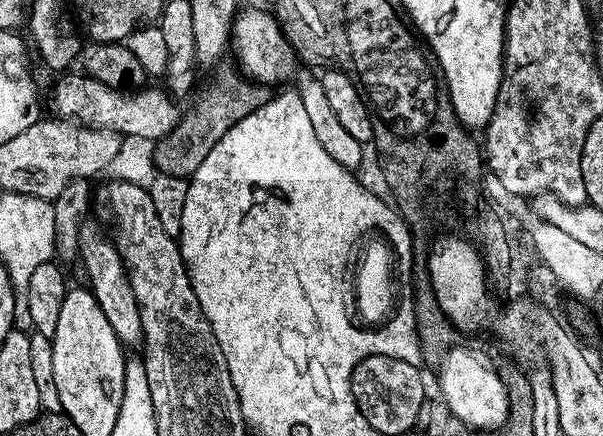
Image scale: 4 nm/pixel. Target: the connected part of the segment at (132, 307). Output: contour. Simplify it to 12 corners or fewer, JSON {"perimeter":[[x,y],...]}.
{"perimeter":[[80,228],[87,284],[125,346],[143,346],[142,315],[116,242]]}

